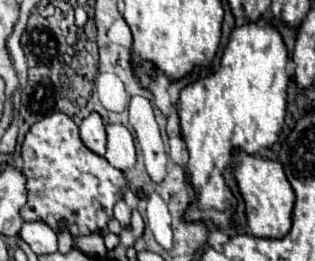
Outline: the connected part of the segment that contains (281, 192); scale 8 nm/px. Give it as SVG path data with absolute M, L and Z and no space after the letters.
M233 148L233 178L239 186L239 194L245 200L245 216L247 216L247 226L251 234L259 238L285 236L291 224L293 188L285 178L283 166L275 160L253 156L239 148Z

